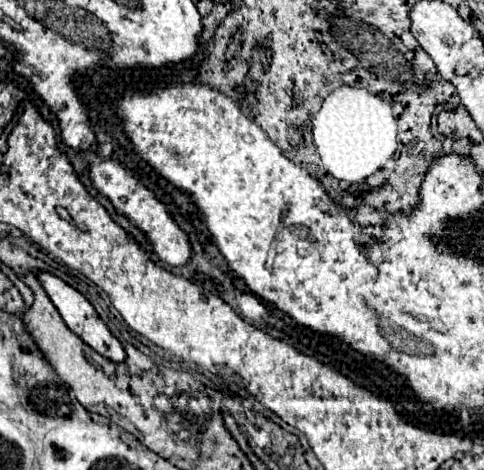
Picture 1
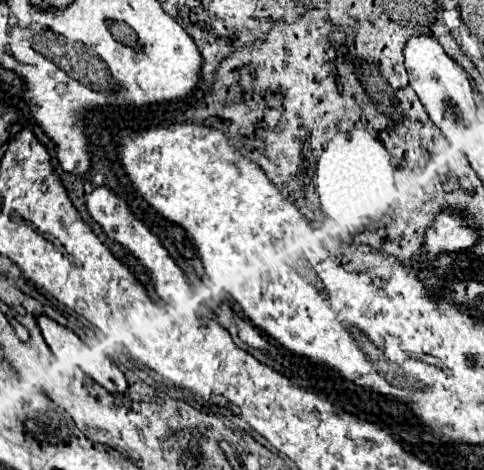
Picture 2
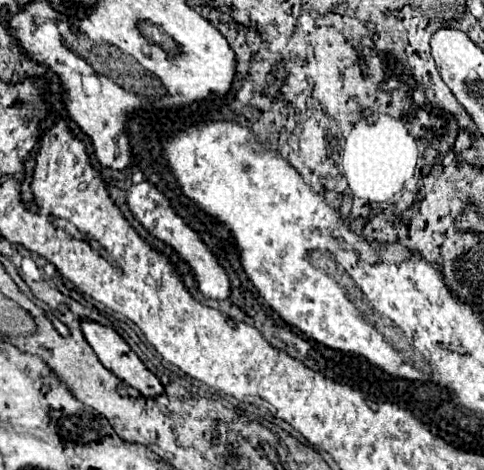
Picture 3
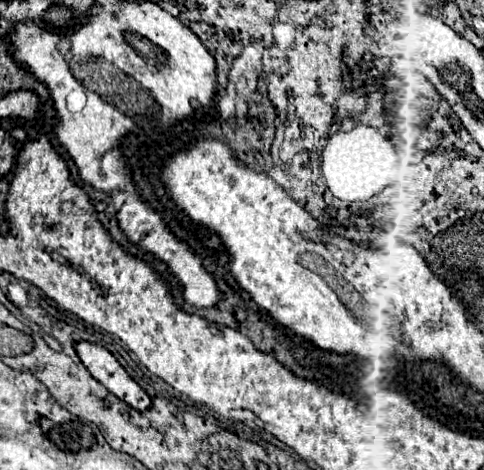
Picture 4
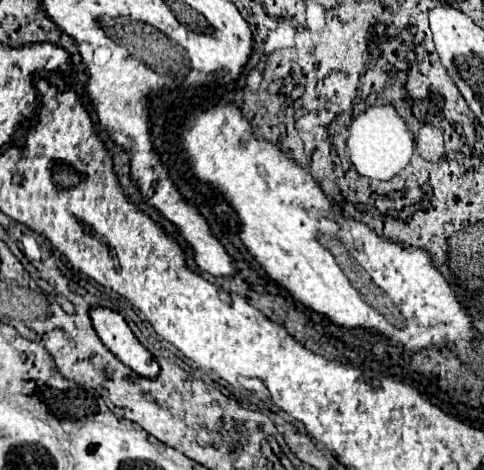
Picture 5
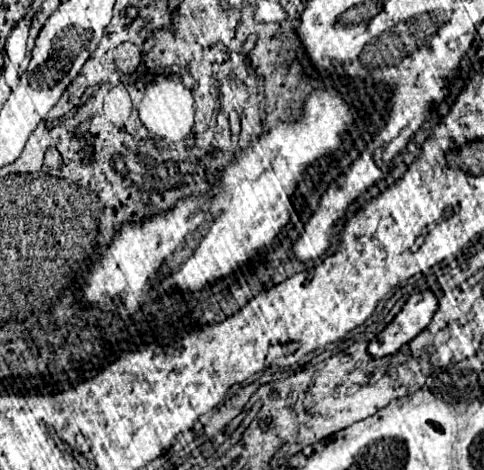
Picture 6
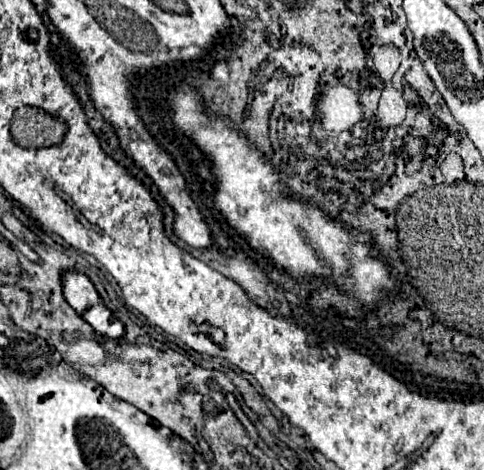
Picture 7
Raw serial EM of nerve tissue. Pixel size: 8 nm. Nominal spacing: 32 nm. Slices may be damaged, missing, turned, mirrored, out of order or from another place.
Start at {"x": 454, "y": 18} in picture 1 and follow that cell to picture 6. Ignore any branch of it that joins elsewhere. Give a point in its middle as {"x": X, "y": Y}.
{"x": 69, "y": 35}

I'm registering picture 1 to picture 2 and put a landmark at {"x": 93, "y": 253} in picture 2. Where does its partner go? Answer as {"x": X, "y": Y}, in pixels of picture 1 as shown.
{"x": 101, "y": 221}

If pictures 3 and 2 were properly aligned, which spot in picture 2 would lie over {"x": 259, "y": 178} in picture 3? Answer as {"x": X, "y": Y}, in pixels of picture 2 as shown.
{"x": 227, "y": 185}

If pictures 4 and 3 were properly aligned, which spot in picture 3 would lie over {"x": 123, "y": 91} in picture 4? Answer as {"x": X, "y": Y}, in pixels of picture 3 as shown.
{"x": 141, "y": 81}

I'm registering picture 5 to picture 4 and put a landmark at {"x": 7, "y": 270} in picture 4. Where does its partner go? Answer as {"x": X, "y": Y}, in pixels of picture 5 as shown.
{"x": 22, "y": 222}

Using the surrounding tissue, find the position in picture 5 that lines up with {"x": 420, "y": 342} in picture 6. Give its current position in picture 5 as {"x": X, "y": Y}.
{"x": 111, "y": 362}

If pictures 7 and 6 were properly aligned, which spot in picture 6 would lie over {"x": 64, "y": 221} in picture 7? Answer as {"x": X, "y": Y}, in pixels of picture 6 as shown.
{"x": 434, "y": 246}

